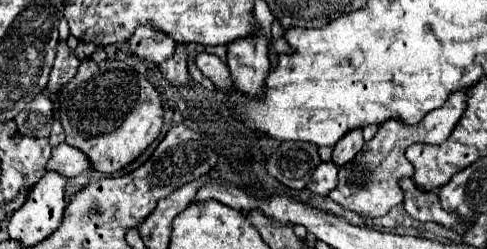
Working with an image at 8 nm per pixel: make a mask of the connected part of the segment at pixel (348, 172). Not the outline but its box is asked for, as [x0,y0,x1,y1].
[328,90,468,216]

